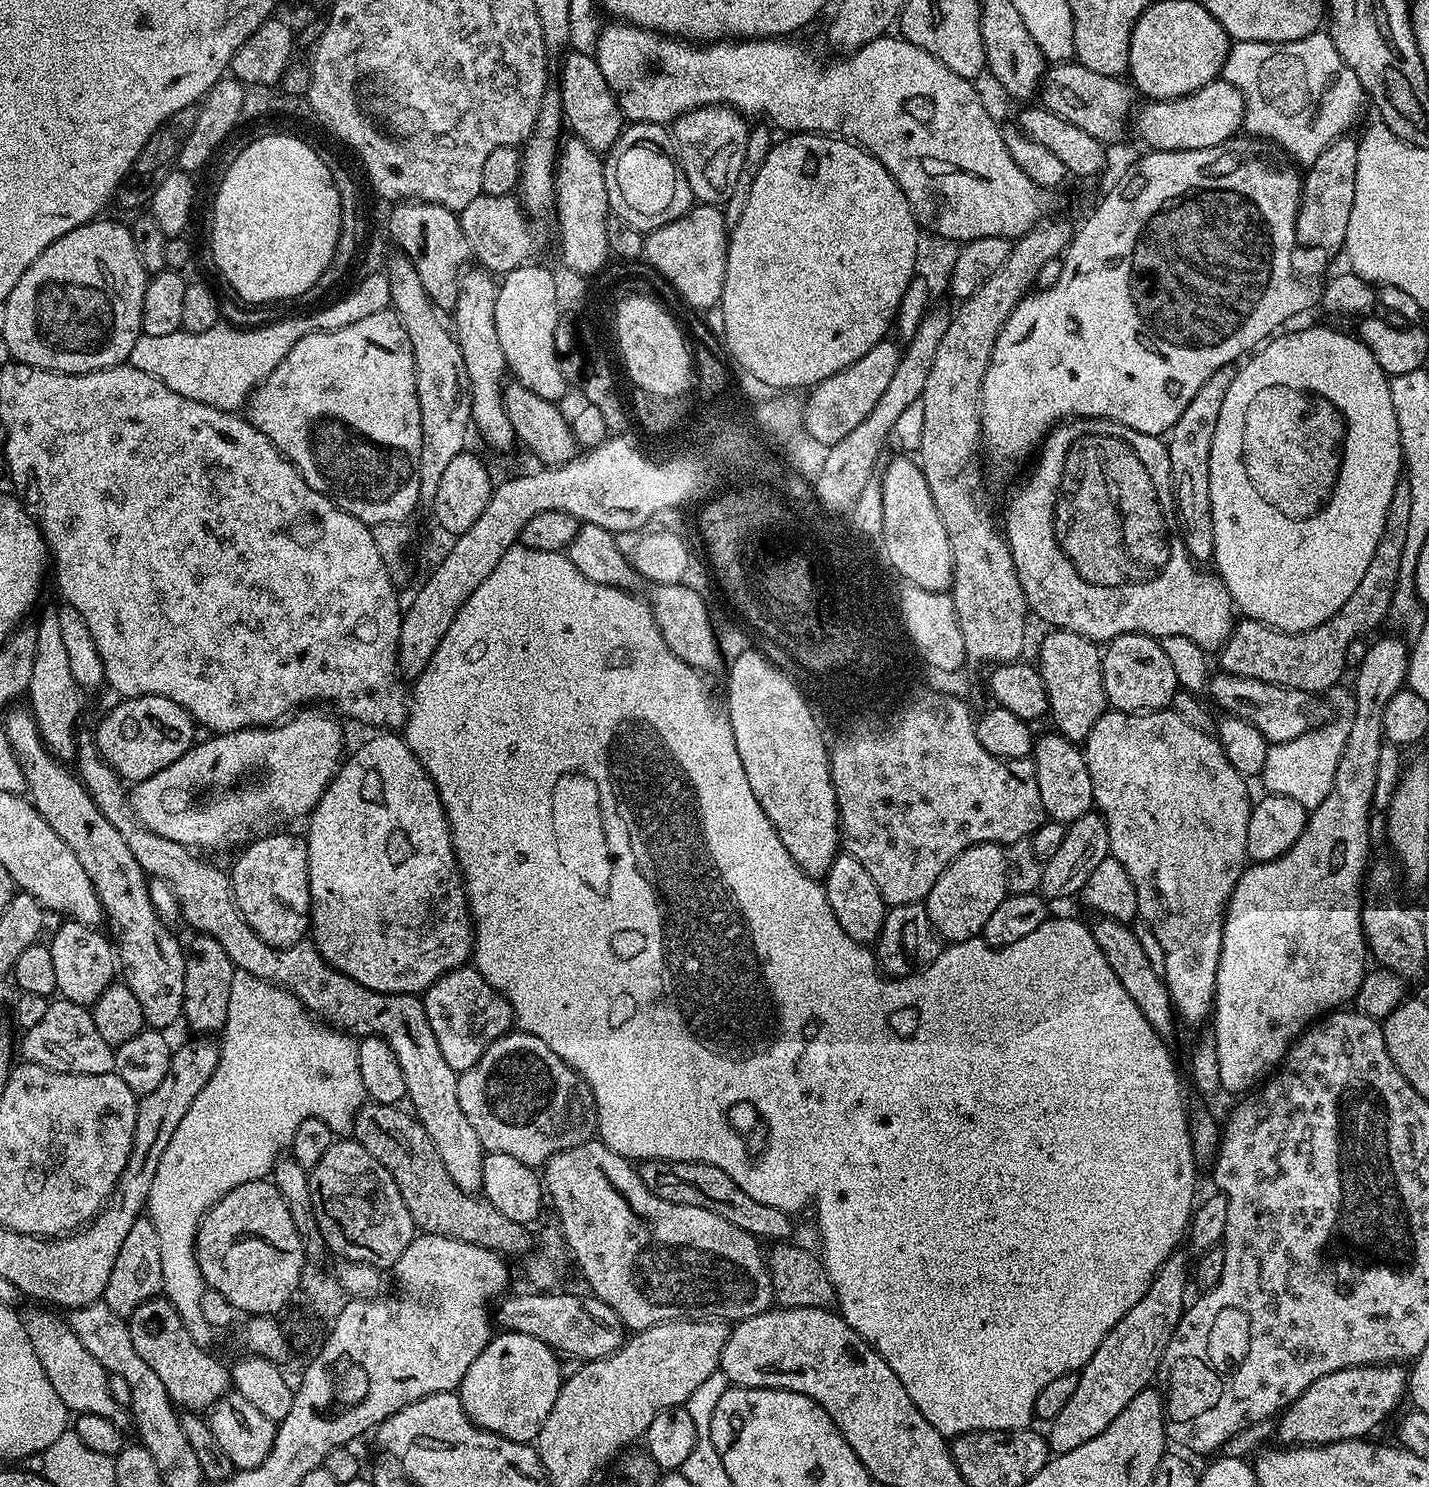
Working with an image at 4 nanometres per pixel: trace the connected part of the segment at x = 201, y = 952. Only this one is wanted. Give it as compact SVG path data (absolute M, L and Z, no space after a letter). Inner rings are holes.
M199 934L191 937L193 952L187 953L184 962L184 1010L183 1023L188 1023L196 1034L216 1034L224 1028L230 1010L230 982L234 982L236 965L230 962L230 954L222 950L214 938Z

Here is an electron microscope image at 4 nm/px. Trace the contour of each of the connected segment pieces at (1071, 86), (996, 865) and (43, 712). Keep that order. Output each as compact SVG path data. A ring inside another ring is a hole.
M1056 62L1042 77L1043 107L1066 122L1074 122L1105 146L1116 144L1124 136L1124 116L1131 117L1132 103L1138 100L1133 85L1127 79L1098 74L1075 62Z
M975 844L955 856L950 866L942 870L938 882L934 882L926 897L928 917L936 935L945 941L971 940L981 935L987 918L1007 895L1004 848L998 844Z
M48 608L34 624L36 645L34 646L34 670L30 673L30 686L26 693L26 704L36 720L38 734L49 752L57 761L68 762L76 755L76 723L80 720L80 696L82 689L74 682L70 661L62 639L62 628L58 626L58 611Z

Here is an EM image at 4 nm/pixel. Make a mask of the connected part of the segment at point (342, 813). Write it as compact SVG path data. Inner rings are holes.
M384 730L372 734L368 741L349 755L340 765L340 771L328 783L316 807L307 817L308 832L308 877L310 878L310 898L312 915L310 917L310 939L322 958L342 974L354 978L362 986L375 992L406 992L423 994L442 974L455 968L463 968L469 963L474 947L472 913L468 911L468 895L464 892L464 877L460 875L460 865L456 862L456 851L452 845L452 831L436 789L436 783L422 766L422 762L410 750L403 735Z

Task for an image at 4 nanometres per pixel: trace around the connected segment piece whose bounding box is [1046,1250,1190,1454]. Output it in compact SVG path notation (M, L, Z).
M1177 1250L1162 1262L1138 1306L1130 1306L1130 1310L1122 1314L1118 1326L1102 1338L1102 1346L1094 1350L1090 1362L1080 1369L1074 1395L1050 1422L1049 1428L1052 1429L1046 1432L1048 1447L1053 1453L1075 1450L1082 1446L1082 1442L1090 1442L1090 1438L1102 1434L1102 1430L1106 1430L1106 1426L1126 1410L1134 1394L1149 1387L1152 1379L1157 1379L1166 1346L1184 1315L1184 1295L1188 1292L1188 1284L1190 1288L1190 1260L1182 1253Z

